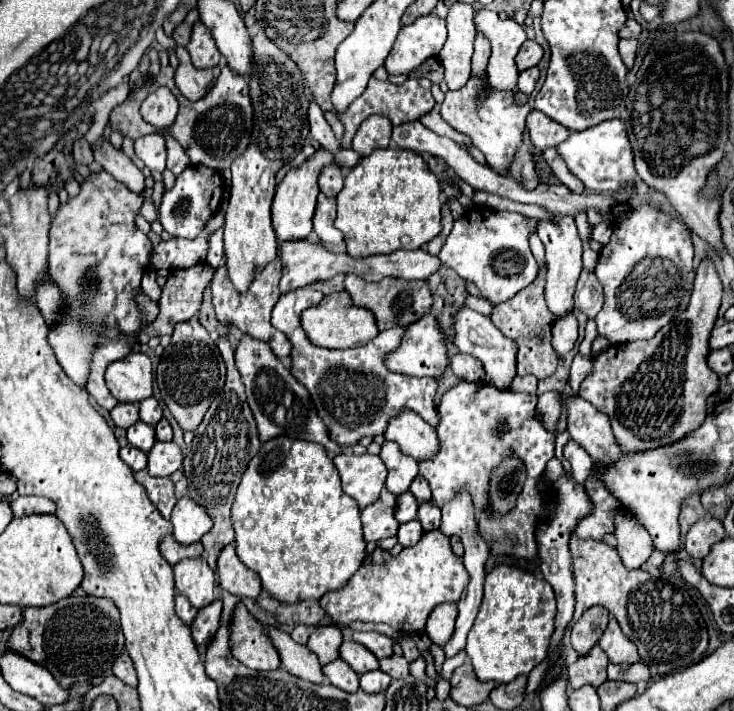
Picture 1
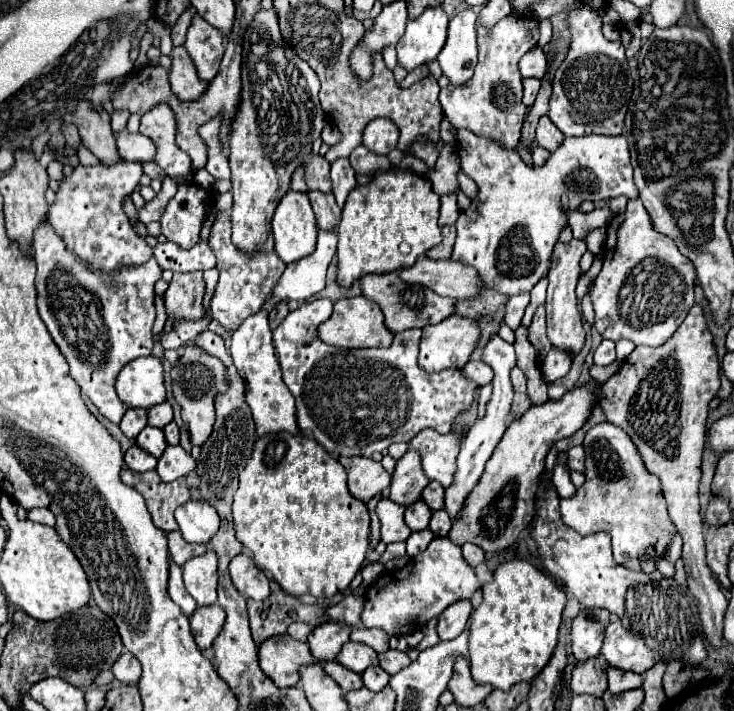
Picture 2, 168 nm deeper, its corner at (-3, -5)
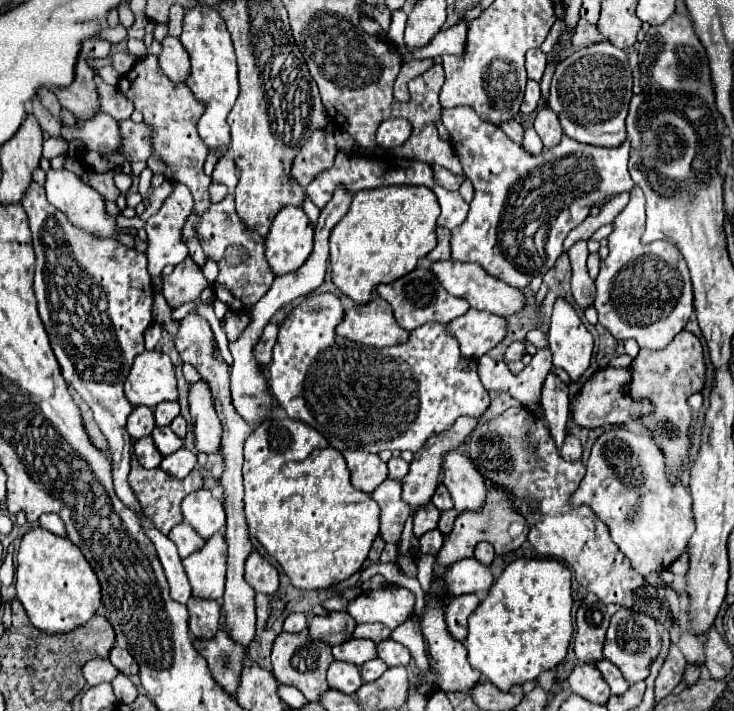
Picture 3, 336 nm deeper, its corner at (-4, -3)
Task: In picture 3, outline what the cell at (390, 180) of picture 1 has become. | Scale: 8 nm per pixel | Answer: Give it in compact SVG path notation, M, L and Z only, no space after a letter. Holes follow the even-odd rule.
M382 186L356 192L348 214L330 234L330 266L336 288L356 304L364 304L378 284L412 272L418 260L436 248L438 214L436 196L426 186Z

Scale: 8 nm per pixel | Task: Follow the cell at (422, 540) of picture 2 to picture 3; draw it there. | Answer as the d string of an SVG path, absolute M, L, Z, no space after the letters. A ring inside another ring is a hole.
M440 530L426 532L420 538L420 554L432 554L432 556L436 556L440 552L440 548L442 548L442 542L444 542L444 536L440 534Z

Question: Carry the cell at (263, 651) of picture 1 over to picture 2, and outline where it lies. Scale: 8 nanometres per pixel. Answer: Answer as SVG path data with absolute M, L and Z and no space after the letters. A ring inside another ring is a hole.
M283 634L267 638L259 646L259 664L279 688L289 688L299 684L301 666L321 664L321 660L311 654L307 642L299 642Z

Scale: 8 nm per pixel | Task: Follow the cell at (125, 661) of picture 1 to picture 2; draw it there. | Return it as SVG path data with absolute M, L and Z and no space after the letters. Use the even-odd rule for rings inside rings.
M123 652L119 656L119 660L111 666L111 670L113 670L115 678L123 684L137 684L139 676L141 676L141 664L131 652Z

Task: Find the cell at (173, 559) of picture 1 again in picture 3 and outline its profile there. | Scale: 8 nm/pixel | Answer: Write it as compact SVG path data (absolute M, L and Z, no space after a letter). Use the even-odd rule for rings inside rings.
M186 522L174 526L174 528L170 530L168 538L178 546L180 558L186 558L186 556L190 556L192 552L198 552L198 550L206 544L206 540L200 538L200 536L192 530L192 526L186 524Z

